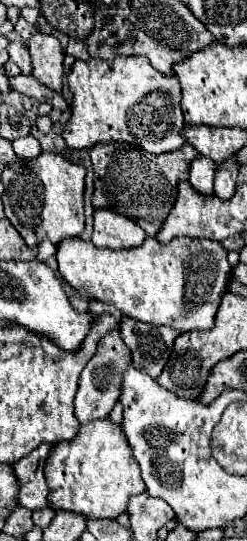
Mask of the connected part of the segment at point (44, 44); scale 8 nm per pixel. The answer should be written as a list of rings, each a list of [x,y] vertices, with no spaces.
[[[34,32],[28,40],[30,56],[32,56],[32,76],[36,80],[42,80],[48,88],[54,88],[56,92],[62,92],[62,72],[64,72],[64,48],[60,40],[52,34]]]

